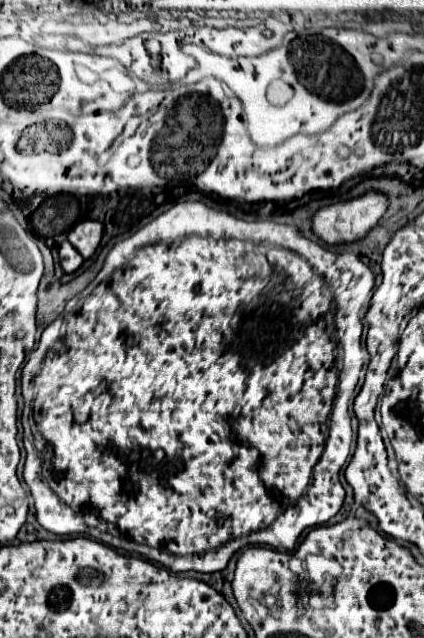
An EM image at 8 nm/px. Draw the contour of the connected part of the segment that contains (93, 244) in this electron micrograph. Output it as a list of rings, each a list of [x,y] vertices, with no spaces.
[[[82,221],[70,233],[68,241],[78,249],[78,253],[88,259],[94,255],[102,239],[102,223],[100,221]]]

